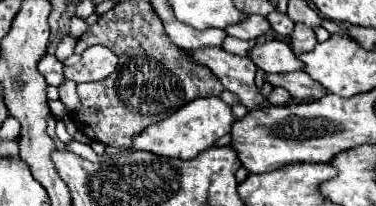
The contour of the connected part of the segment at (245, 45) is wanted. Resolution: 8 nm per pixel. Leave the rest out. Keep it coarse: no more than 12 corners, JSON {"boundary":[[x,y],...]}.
{"boundary":[[227,36],[223,50],[245,56],[255,40]]}

